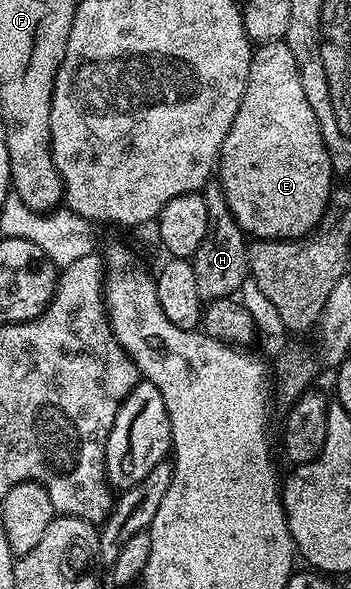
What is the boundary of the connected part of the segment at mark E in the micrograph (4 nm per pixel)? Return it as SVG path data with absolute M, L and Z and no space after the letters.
M275 40L269 44L259 45L253 51L252 61L250 62L250 78L246 82L246 90L242 94L242 106L238 106L238 114L234 114L234 126L230 126L230 134L226 134L226 142L220 151L218 183L220 189L224 191L224 197L230 206L232 217L238 221L245 233L252 238L261 240L296 240L300 236L307 236L324 217L324 211L328 208L328 200L332 197L334 187L332 160L328 156L328 147L324 145L322 130L318 126L318 118L306 98L306 90L302 90L302 78L300 77L294 54L284 40Z

